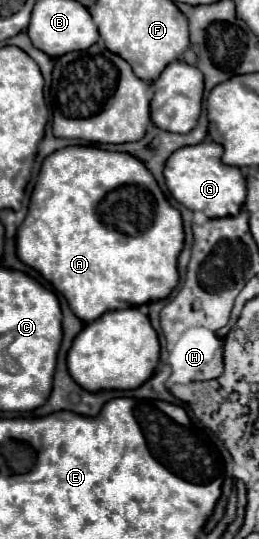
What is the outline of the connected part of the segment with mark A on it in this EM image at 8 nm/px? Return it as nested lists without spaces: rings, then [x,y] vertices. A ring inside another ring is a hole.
[[[64,147],[60,151],[54,151],[52,155],[48,155],[40,167],[32,197],[30,197],[30,205],[28,205],[28,213],[24,223],[18,227],[16,233],[16,255],[22,263],[26,263],[28,267],[32,267],[34,271],[38,271],[46,281],[52,283],[52,287],[56,291],[60,291],[70,309],[74,311],[74,315],[78,319],[82,319],[84,323],[90,323],[94,319],[98,319],[102,313],[106,311],[114,311],[114,309],[126,309],[126,307],[138,307],[144,303],[152,303],[158,299],[164,299],[170,295],[170,291],[176,287],[178,283],[178,255],[184,247],[184,227],[182,227],[182,217],[180,211],[174,209],[164,193],[160,191],[156,179],[152,177],[152,173],[142,165],[142,161],[138,161],[136,157],[132,157],[130,153],[118,153],[118,151],[102,151],[98,147]]]

